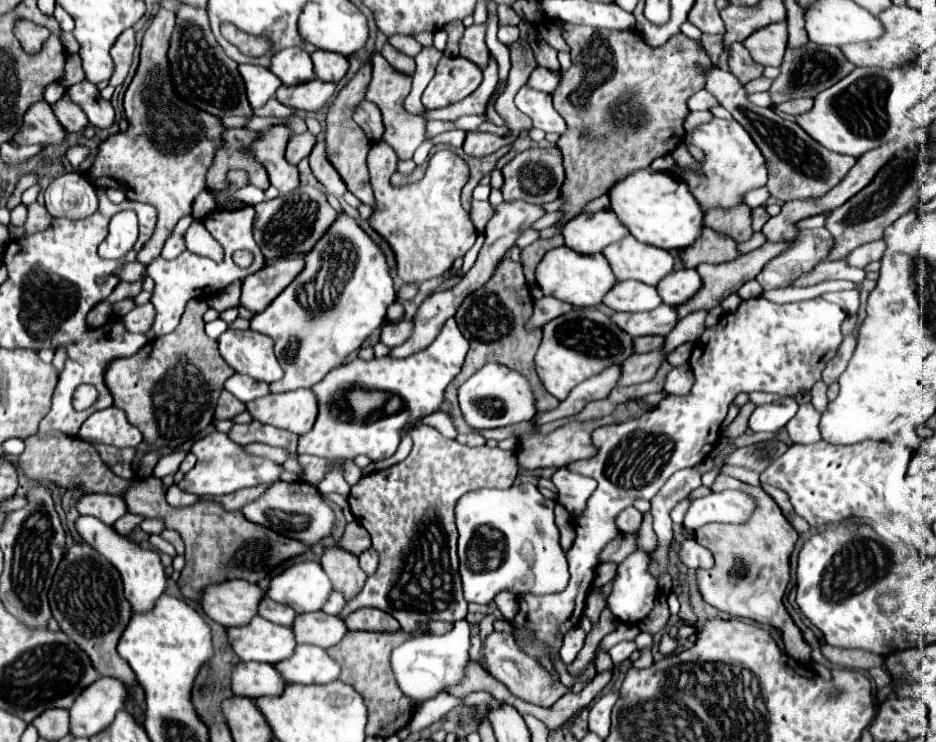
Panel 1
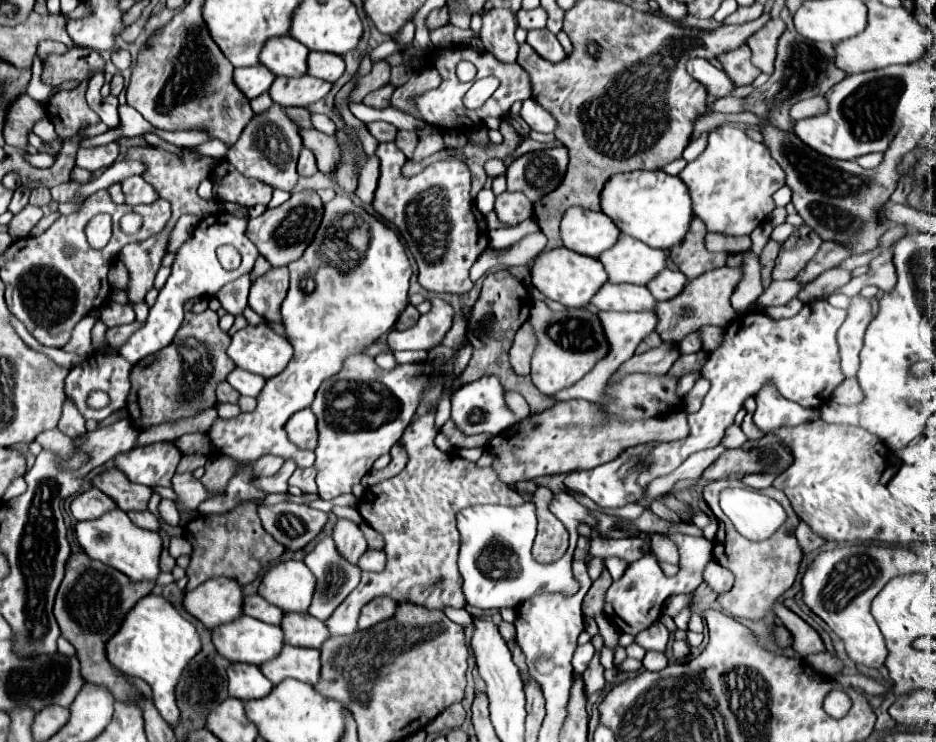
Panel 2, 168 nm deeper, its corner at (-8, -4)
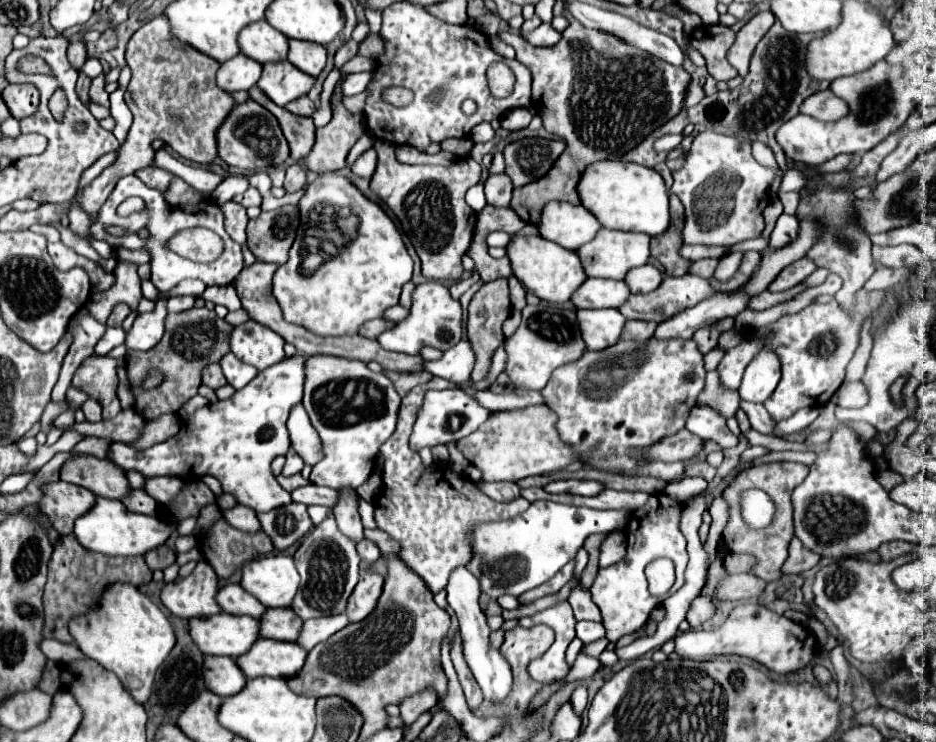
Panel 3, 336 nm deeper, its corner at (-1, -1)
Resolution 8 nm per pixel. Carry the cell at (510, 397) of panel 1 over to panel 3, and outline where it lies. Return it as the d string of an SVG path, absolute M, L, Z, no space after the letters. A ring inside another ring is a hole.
M429 390L425 394L423 406L417 414L417 420L413 424L413 432L409 438L409 446L419 452L425 446L437 446L437 444L449 444L465 438L467 434L475 432L485 418L489 416L489 410L481 408L473 398L463 394L461 390Z

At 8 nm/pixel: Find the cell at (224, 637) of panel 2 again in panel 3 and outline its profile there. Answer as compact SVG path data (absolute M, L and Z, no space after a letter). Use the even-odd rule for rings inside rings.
M219 612L205 618L191 618L189 634L193 634L193 642L197 642L203 654L237 658L255 644L259 626L255 618Z

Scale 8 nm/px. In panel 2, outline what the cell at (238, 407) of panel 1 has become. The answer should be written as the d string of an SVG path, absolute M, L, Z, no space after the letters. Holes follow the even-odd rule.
M226 381L218 385L216 395L218 395L218 403L234 403L234 405L238 405L238 399L240 399L236 389L232 389Z

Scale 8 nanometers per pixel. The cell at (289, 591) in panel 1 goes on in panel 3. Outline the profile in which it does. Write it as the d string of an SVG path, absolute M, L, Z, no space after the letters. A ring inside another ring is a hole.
M265 556L243 566L241 586L265 608L287 608L297 594L299 574L291 556Z

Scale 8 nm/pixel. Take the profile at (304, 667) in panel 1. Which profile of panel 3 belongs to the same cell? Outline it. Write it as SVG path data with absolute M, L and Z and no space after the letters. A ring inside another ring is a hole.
M259 638L253 644L253 650L249 650L249 654L243 654L241 658L235 660L247 678L257 676L291 678L305 664L305 656L307 652L293 642L273 642L269 638Z

